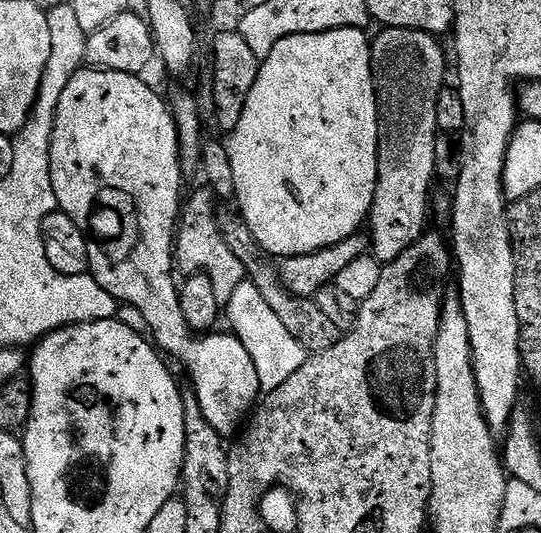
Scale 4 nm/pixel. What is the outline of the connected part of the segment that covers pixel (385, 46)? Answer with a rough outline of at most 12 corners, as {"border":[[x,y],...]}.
{"border":[[428,30],[371,37],[378,182],[370,252],[425,231],[444,48]]}

